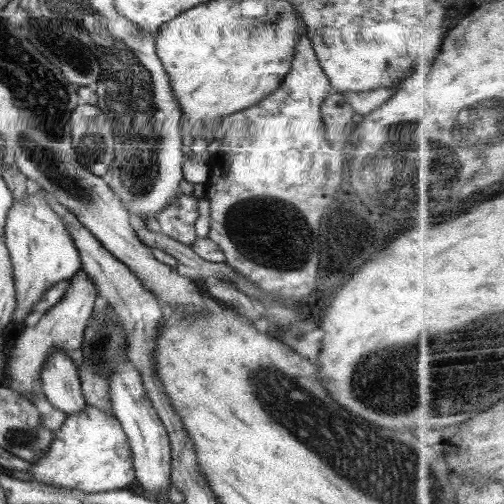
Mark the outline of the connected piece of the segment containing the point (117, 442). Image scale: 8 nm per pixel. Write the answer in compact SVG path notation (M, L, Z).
M92 406L65 418L48 451L28 471L40 484L88 494L126 489L136 478L130 442L122 424L115 416Z

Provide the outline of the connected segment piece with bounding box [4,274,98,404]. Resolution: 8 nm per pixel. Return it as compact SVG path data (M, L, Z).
M76 274L68 281L70 281L70 286L66 288L64 296L58 300L58 304L54 304L46 314L42 315L37 325L26 327L24 331L21 331L14 342L12 350L8 350L6 353L8 356L6 376L8 378L4 384L10 386L12 390L20 392L32 404L38 400L36 380L39 379L42 364L46 362L46 356L50 352L62 350L74 360L74 364L78 368L84 364L84 354L82 354L84 331L94 312L98 290L94 286L94 282L88 277L82 278Z

